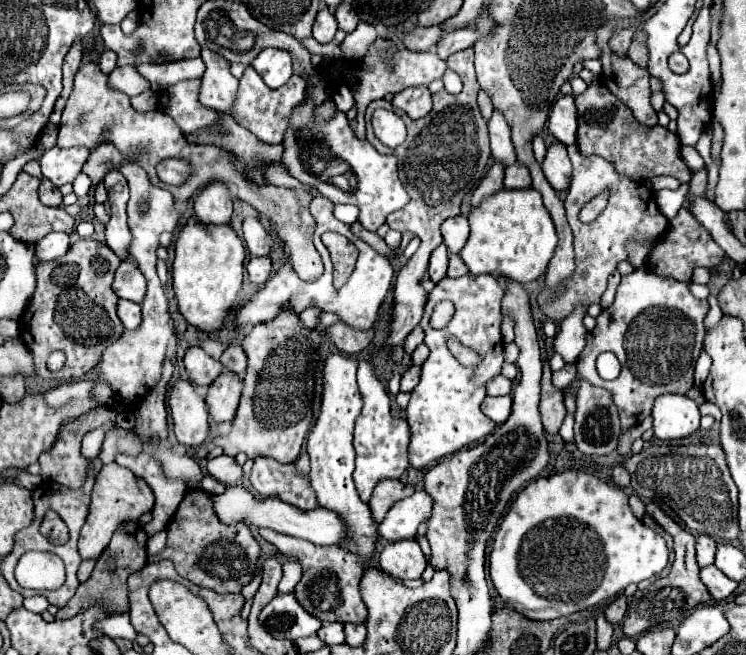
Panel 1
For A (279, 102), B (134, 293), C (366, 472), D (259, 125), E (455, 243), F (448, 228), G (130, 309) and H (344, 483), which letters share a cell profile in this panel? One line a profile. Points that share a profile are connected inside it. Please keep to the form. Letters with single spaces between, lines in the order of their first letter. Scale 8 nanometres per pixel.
A D
B
C
E F
G
H

